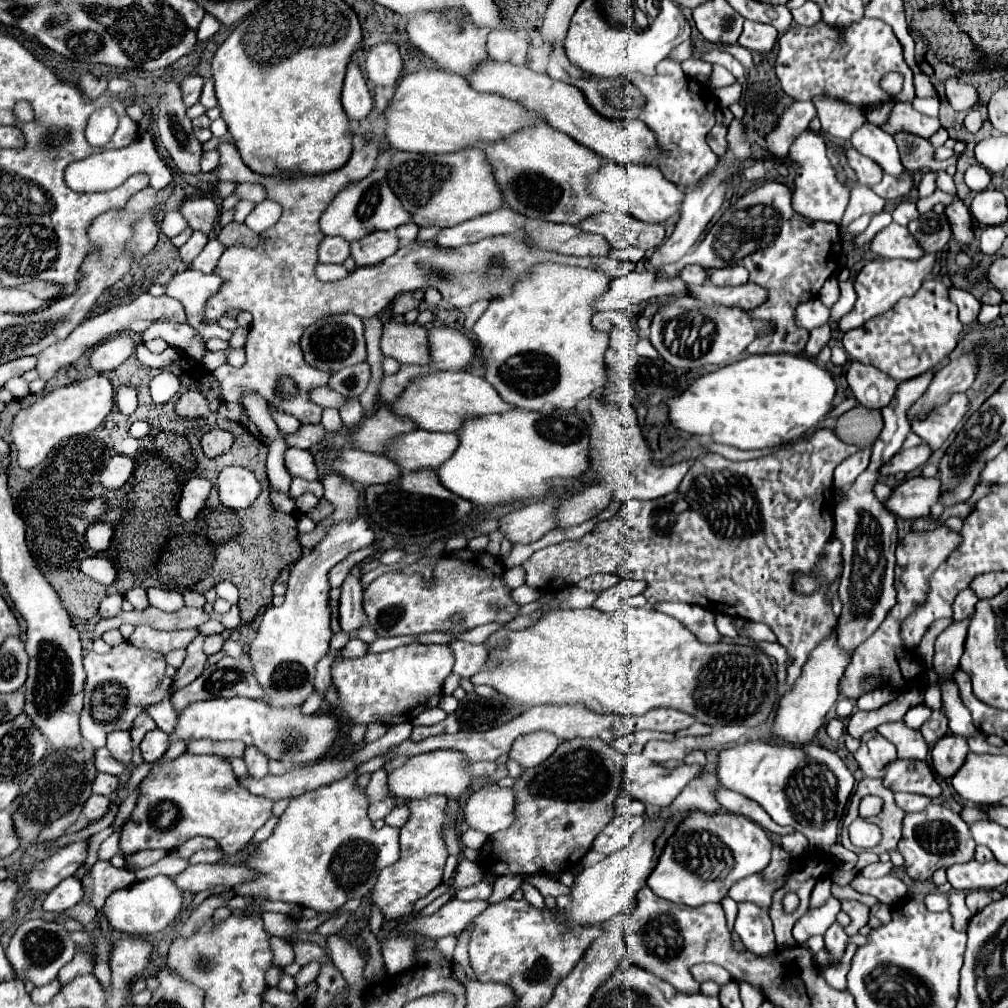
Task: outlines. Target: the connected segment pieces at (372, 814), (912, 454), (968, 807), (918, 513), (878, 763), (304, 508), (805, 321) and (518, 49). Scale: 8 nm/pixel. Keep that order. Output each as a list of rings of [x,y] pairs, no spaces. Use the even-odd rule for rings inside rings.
[[[386,797],[386,799],[382,799],[382,801],[370,803],[370,807],[368,807],[368,817],[370,817],[372,821],[384,819],[392,809],[394,809],[394,797]]]
[[[924,443],[918,447],[912,447],[912,449],[902,449],[886,465],[880,467],[880,475],[896,475],[900,471],[910,473],[910,471],[922,467],[930,455],[932,455],[932,449]]]
[[[966,803],[960,815],[962,815],[962,819],[964,819],[966,823],[972,823],[974,819],[986,819],[986,817],[980,813],[980,809],[978,809],[974,803]]]
[[[912,477],[892,489],[892,495],[882,503],[888,513],[902,519],[918,519],[930,515],[930,505],[938,503],[938,481],[936,477]]]
[[[868,731],[860,739],[860,747],[854,753],[854,759],[858,761],[860,769],[868,777],[878,777],[882,779],[884,765],[896,759],[896,749],[886,741],[878,731]]]
[[[305,493],[296,499],[296,507],[299,511],[307,514],[319,504],[319,499],[312,493]]]
[[[816,297],[806,301],[806,303],[800,303],[796,307],[796,325],[806,329],[806,331],[812,331],[814,327],[822,325],[822,323],[828,323],[830,319],[830,309],[826,309]]]
[[[492,29],[488,33],[486,51],[488,51],[490,59],[524,65],[526,49],[528,49],[528,41],[512,29]]]

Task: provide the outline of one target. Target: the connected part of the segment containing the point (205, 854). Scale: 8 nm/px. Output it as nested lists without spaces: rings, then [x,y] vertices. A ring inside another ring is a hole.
[[[214,847],[214,849],[194,853],[190,857],[190,863],[218,863],[222,857],[224,857],[224,851],[220,847]]]

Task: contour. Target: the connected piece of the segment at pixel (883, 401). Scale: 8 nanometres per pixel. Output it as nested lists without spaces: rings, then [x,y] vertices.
[[[858,361],[850,363],[846,377],[858,403],[868,409],[884,409],[890,405],[894,389],[898,387],[898,383],[892,377],[886,377],[880,369],[872,369],[870,365],[862,365]]]

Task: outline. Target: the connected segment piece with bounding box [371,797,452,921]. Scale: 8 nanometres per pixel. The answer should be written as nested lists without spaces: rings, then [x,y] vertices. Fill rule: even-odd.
[[[426,797],[410,801],[410,819],[400,829],[400,845],[402,845],[400,859],[380,871],[380,877],[371,892],[371,903],[378,905],[385,920],[408,917],[412,913],[414,903],[440,885],[444,865],[448,859],[444,831],[450,825],[450,821],[452,819],[448,815],[446,797]]]

